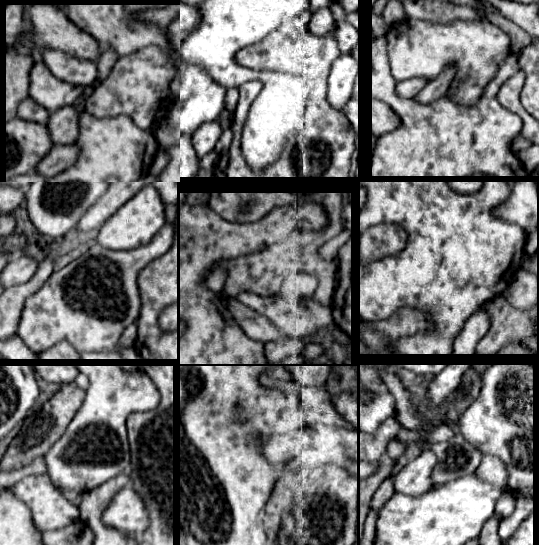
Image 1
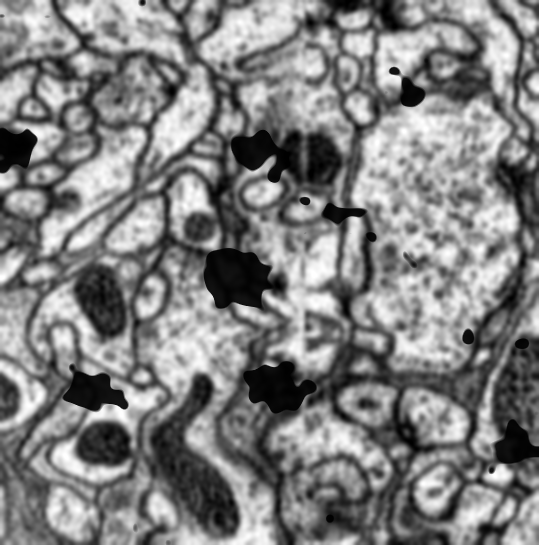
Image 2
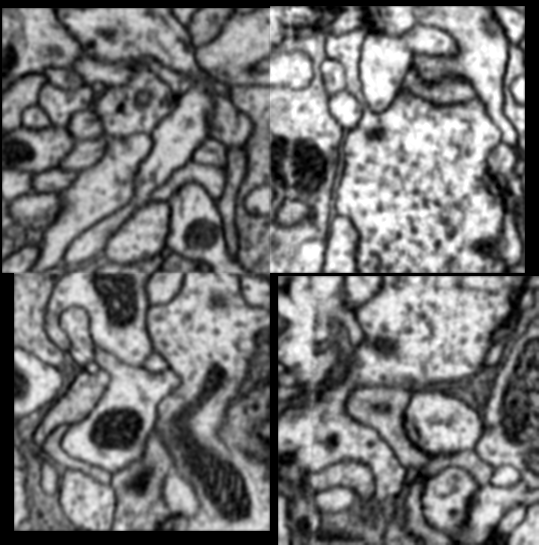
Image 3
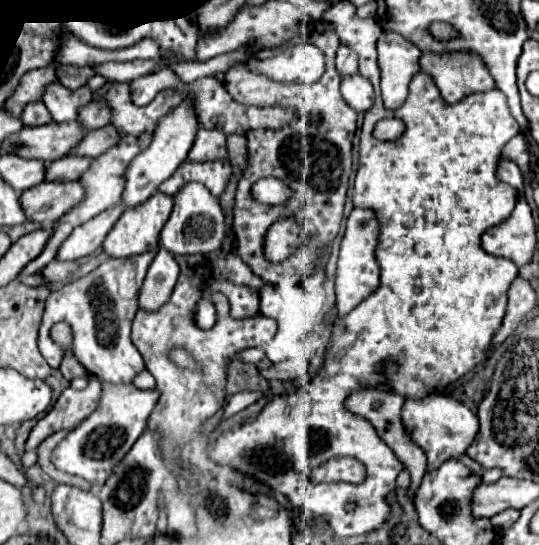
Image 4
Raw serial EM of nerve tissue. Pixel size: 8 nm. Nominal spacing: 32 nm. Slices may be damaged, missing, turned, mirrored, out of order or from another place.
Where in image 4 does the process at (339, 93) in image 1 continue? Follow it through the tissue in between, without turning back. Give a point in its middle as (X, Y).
(347, 59)

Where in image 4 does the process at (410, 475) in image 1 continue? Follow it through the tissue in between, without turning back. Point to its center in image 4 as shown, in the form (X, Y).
(444, 501)

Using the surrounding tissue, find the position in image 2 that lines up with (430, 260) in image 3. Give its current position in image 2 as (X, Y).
(444, 254)

